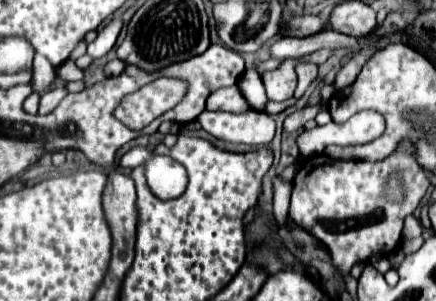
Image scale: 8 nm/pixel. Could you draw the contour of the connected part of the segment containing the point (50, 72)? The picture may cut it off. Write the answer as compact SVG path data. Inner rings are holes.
M36 54L34 58L34 78L32 78L32 88L36 92L44 92L50 88L50 84L56 78L56 68L50 66L50 62L46 58L42 58L40 54Z

